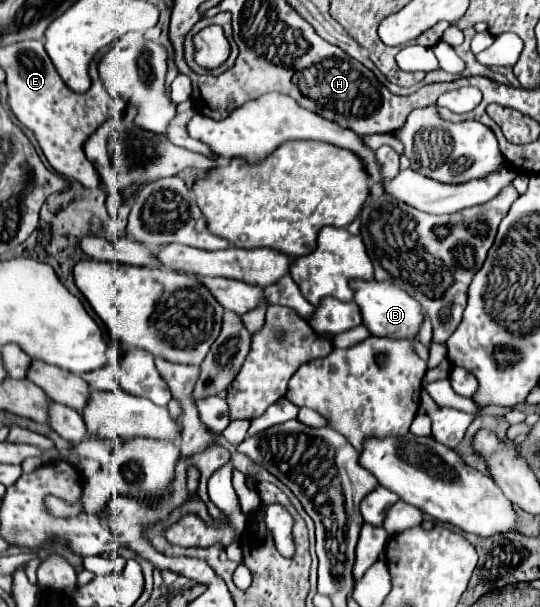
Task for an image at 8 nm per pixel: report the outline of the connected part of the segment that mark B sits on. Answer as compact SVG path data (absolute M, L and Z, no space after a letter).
M352 279L350 287L354 289L354 303L360 307L362 325L378 337L414 337L422 325L422 305L412 299L404 289L398 289L392 283L380 283L376 279Z

